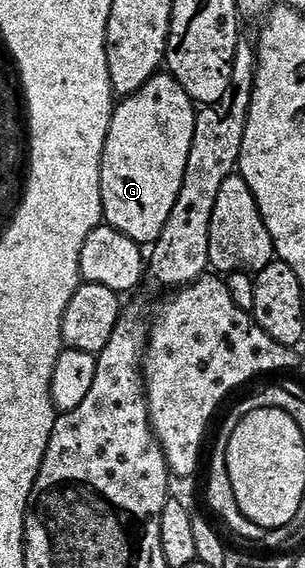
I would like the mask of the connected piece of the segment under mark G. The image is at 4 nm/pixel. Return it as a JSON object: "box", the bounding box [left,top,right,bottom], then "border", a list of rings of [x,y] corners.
{"box":[100,72,197,244],"border":[[[168,72],[154,75],[138,92],[115,103],[100,169],[107,225],[141,244],[155,244],[160,239],[170,212],[174,212],[178,192],[182,192],[197,113],[182,84]]]}

